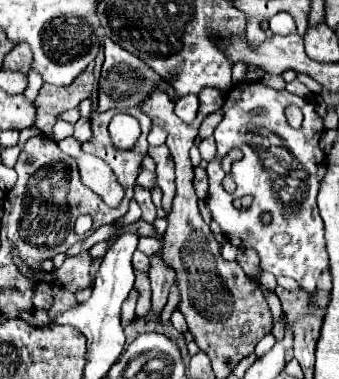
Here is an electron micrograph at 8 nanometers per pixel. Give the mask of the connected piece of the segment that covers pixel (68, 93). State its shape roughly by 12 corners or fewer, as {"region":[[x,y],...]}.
{"region":[[85,70],[67,88],[41,86],[41,130],[53,140],[55,118],[89,98]]}

